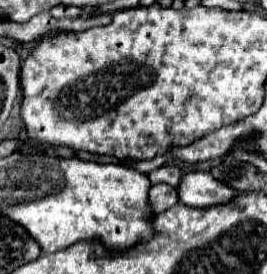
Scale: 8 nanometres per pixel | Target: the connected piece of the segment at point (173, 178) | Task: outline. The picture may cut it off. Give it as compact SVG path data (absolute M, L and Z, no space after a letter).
M171 163L147 173L147 177L149 177L149 181L151 181L153 185L157 185L157 183L167 183L167 185L171 185L171 187L177 187L177 185L179 185L181 175L183 175L181 169L179 169L177 165L171 165Z

